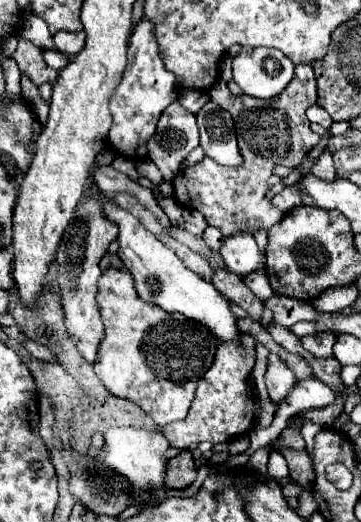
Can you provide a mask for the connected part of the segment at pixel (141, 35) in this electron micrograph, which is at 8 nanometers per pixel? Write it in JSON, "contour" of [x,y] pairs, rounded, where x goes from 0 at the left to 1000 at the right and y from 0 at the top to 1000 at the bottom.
{"contour":[[[396,34],[374,50],[363,65],[363,92],[357,92],[357,107],[368,107],[368,115],[352,123],[341,138],[341,153],[319,172],[319,184],[307,188],[313,238],[302,245],[296,274],[319,293],[368,307],[407,299],[407,272],[429,257],[446,215],[474,195],[490,192],[485,146],[468,134],[457,134],[440,111],[440,88],[424,54],[429,50],[407,34]]]}

